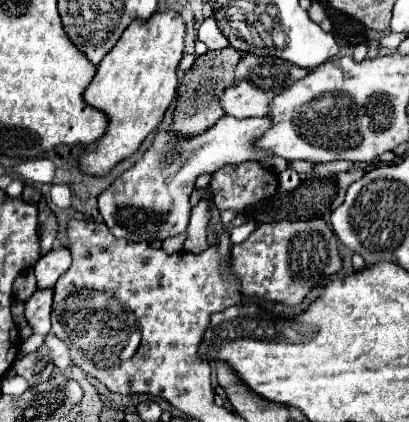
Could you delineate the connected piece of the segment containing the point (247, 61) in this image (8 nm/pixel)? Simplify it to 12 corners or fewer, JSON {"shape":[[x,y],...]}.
{"shape":[[242,52],[220,96],[234,118],[266,116],[268,100],[308,70]]}

